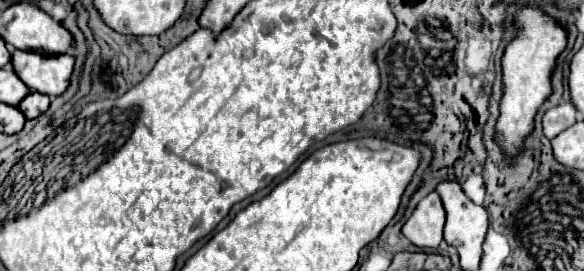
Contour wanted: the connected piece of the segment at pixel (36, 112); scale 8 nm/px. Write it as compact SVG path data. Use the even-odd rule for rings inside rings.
M31 91L31 93L23 99L23 103L19 103L17 107L23 111L23 115L25 115L27 119L35 119L35 117L39 117L43 111L47 111L47 107L49 107L49 97Z

